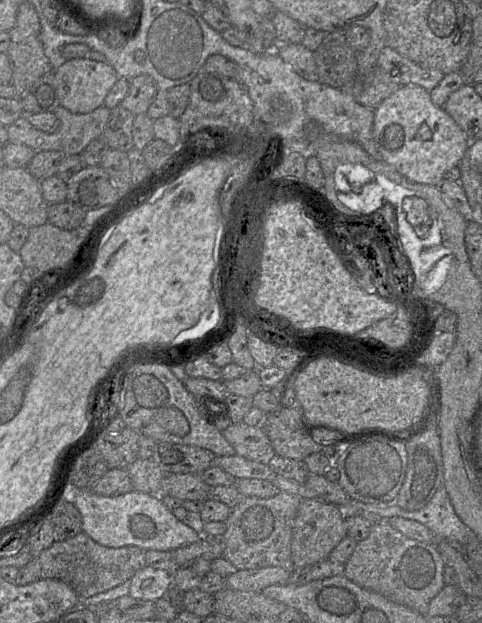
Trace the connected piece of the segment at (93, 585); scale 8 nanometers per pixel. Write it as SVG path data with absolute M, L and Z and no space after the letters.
M82 531L65 541L55 540L39 554L38 559L41 578L61 580L72 587L78 597L88 598L130 580L136 572L146 566L145 552L134 546L102 546Z

